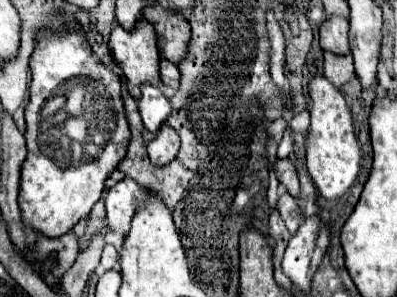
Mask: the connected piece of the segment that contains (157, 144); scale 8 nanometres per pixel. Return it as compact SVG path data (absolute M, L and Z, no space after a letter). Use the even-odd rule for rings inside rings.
M167 123L161 127L157 137L147 145L149 157L153 165L167 165L171 163L179 153L179 135L175 129L167 127Z

